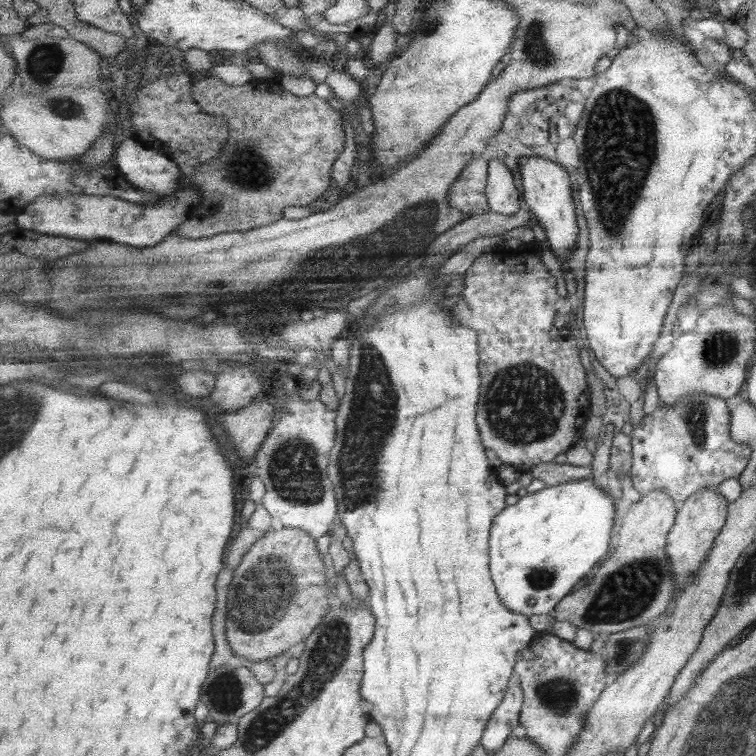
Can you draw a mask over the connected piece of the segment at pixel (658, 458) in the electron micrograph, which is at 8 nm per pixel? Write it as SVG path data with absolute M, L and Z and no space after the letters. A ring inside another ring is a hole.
M693 392L692 396L684 396L675 404L660 406L652 415L644 415L638 425L633 425L631 436L632 466L631 479L634 488L642 495L663 490L675 501L684 502L692 494L705 488L716 486L728 478L738 478L746 468L753 452L750 445L740 445L732 440L730 434L730 411L726 399Z

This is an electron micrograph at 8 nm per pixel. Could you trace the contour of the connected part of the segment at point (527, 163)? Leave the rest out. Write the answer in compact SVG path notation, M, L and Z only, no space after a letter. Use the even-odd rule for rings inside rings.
M530 156L521 164L521 174L524 178L525 194L523 195L527 205L531 207L536 221L547 232L547 239L551 250L555 255L568 258L578 247L580 226L578 226L578 214L574 204L574 192L572 192L572 178L570 172L550 158L542 156Z

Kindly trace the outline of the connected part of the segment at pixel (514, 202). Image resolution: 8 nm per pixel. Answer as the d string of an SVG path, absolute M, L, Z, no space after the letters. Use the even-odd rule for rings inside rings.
M500 157L489 161L487 192L490 206L494 212L508 216L521 213L520 189L514 182L512 170Z

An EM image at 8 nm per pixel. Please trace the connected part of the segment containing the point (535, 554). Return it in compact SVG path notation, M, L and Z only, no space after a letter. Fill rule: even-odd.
M592 479L575 480L574 482L561 484L560 486L547 486L540 492L530 493L520 498L515 505L508 505L508 508L495 518L495 525L493 526L491 536L491 569L500 596L507 603L507 606L518 614L525 614L528 617L534 616L534 614L552 614L560 602L576 588L576 584L596 566L596 560L600 562L604 558L604 554L608 552L608 548L610 548L610 532L612 532L612 526L614 526L614 514L616 514L614 502L596 488L596 483Z

